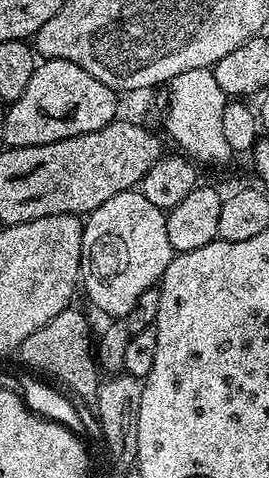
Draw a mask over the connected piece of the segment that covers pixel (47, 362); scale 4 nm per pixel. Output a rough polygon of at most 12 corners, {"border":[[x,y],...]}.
{"border":[[77,308],[33,330],[27,370],[94,401],[101,369]]}

